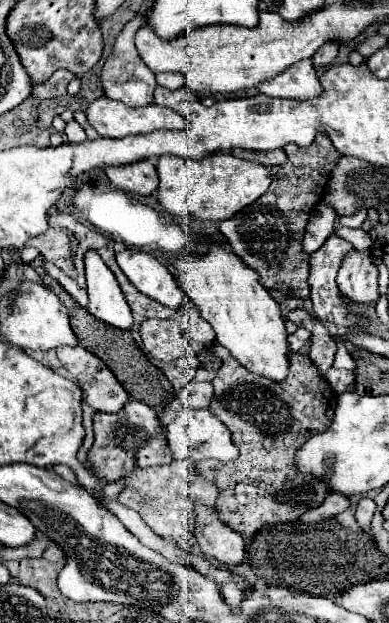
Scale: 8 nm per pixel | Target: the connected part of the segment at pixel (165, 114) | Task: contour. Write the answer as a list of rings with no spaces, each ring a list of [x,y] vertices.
[[[100,97],[88,107],[86,115],[88,115],[88,123],[98,131],[98,135],[110,137],[110,139],[122,139],[122,137],[128,137],[128,135],[146,135],[146,133],[152,133],[152,131],[158,131],[158,129],[170,129],[170,131],[186,129],[186,121],[182,119],[182,115],[178,115],[176,111],[172,111],[168,107],[158,107],[156,103],[134,109],[134,107],[126,107],[120,101]]]

